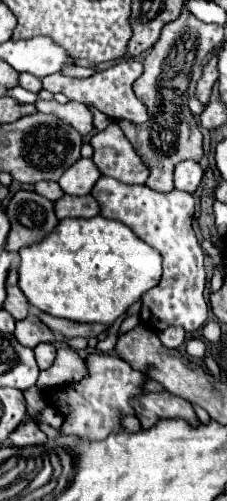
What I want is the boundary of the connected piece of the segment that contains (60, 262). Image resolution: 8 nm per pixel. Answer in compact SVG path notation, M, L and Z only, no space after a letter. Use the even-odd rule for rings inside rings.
M66 218L38 244L20 250L20 288L28 302L58 318L114 324L162 276L162 256L118 220ZM84 294L84 306L82 306ZM88 294L88 306L86 306Z

